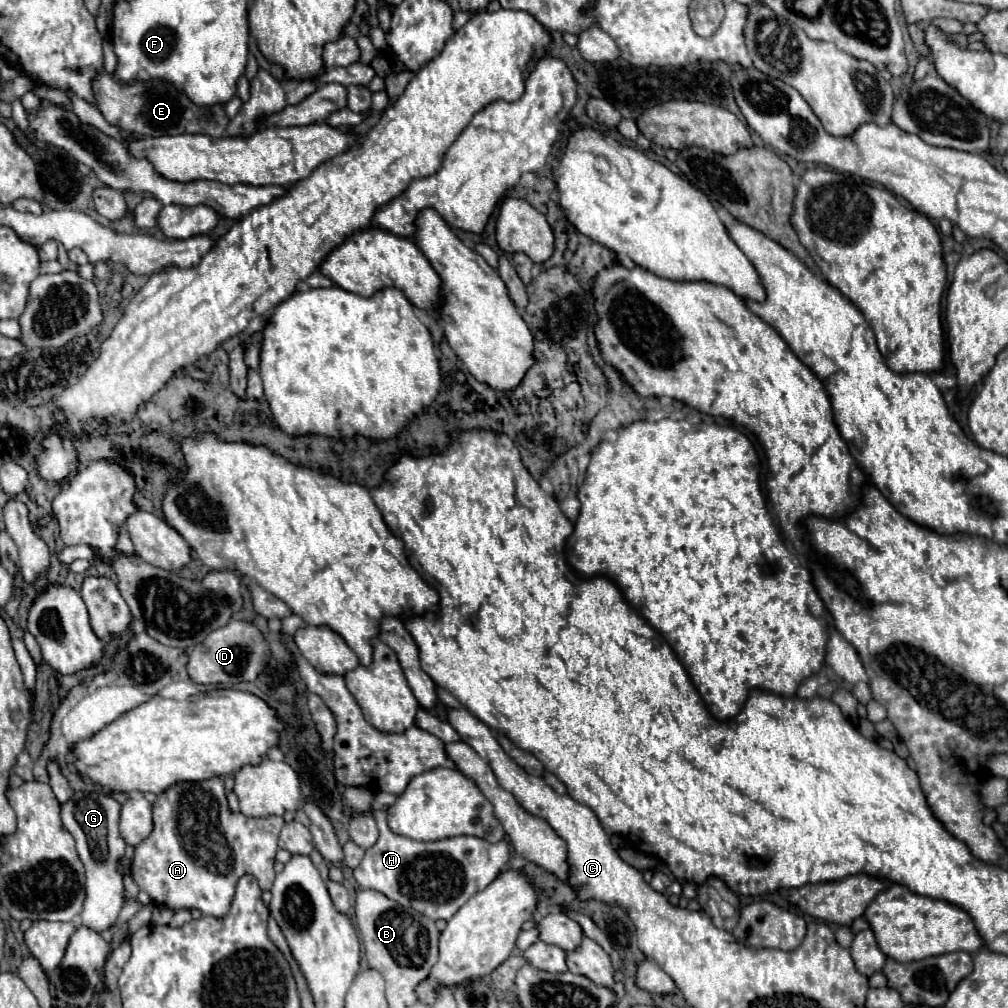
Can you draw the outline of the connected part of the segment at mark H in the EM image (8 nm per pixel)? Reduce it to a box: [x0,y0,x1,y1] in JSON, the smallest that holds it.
[354,809,508,919]

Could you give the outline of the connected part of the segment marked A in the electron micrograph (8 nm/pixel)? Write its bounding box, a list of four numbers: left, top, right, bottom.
[132,777,284,917]

